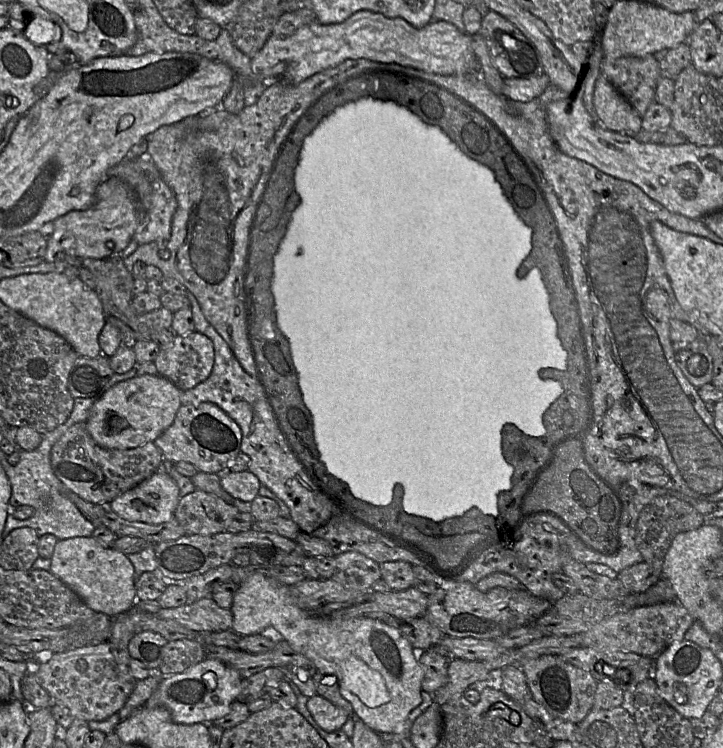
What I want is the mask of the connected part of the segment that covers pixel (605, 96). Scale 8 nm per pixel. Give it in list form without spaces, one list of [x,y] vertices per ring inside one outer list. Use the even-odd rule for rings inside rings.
[[[604,74],[595,84],[593,103],[605,126],[614,132],[636,136],[642,129],[642,118]]]

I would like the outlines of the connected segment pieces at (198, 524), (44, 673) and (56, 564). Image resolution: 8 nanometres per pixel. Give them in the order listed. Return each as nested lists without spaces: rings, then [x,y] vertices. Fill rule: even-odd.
[[[201,490],[180,498],[174,518],[186,535],[213,535],[224,532],[238,509],[220,497]]]
[[[103,642],[55,653],[40,664],[36,678],[54,702],[65,705],[74,718],[104,721],[124,707],[135,688],[137,680],[131,674],[130,660],[127,649]]]
[[[92,536],[59,540],[51,557],[50,572],[96,613],[114,618],[136,606],[136,576],[133,564],[127,555],[113,547],[102,546]]]

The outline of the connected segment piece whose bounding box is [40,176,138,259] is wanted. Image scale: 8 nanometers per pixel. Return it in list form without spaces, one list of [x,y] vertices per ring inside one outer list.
[[[111,176],[97,186],[92,206],[86,210],[70,211],[40,231],[57,240],[66,255],[102,259],[123,250],[133,238],[137,225],[137,202],[132,189],[120,178]]]

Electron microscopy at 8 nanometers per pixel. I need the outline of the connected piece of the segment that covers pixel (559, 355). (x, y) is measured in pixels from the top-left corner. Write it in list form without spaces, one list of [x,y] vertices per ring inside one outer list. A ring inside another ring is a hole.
[[[363,98],[336,109],[333,114],[324,119],[304,141],[301,159],[295,171],[295,187],[302,198],[302,204],[294,211],[285,238],[274,258],[272,290],[275,298],[278,325],[289,339],[293,363],[299,374],[299,384],[303,399],[313,417],[314,434],[321,460],[325,463],[330,473],[348,484],[356,497],[375,505],[388,505],[391,502],[393,486],[396,483],[401,483],[406,488],[403,507],[410,514],[423,516],[433,521],[443,521],[446,518],[461,516],[469,508],[476,507],[485,514],[493,517],[497,516],[497,494],[509,488],[512,474],[512,468],[504,461],[501,453],[502,427],[504,424],[511,422],[528,435],[543,436],[546,432],[543,424],[543,414],[549,405],[561,395],[563,388],[557,381],[541,380],[538,372],[544,367],[554,367],[562,370],[566,367],[566,352],[561,347],[557,337],[556,322],[549,308],[548,294],[544,288],[540,271],[537,268],[532,269],[524,280],[520,280],[516,276],[518,266],[531,248],[531,230],[518,218],[513,207],[503,195],[500,185],[495,181],[494,174],[488,168],[463,154],[440,128],[426,124],[409,110],[392,102],[380,102]]]

